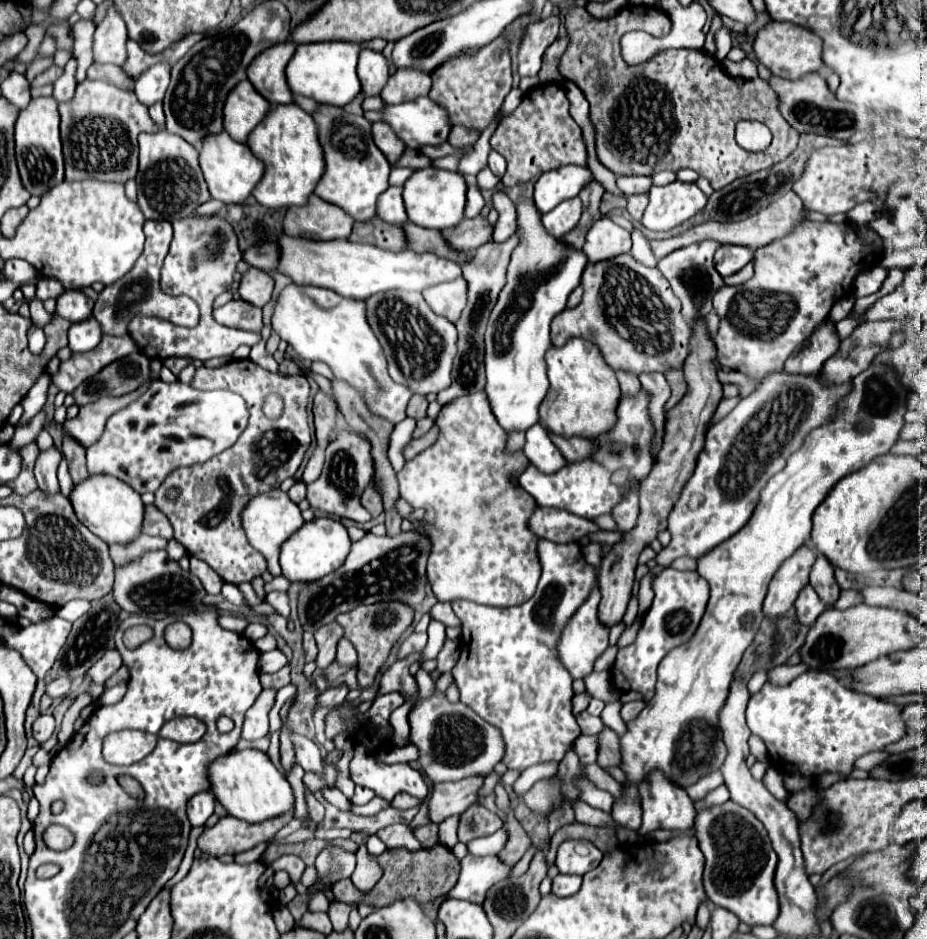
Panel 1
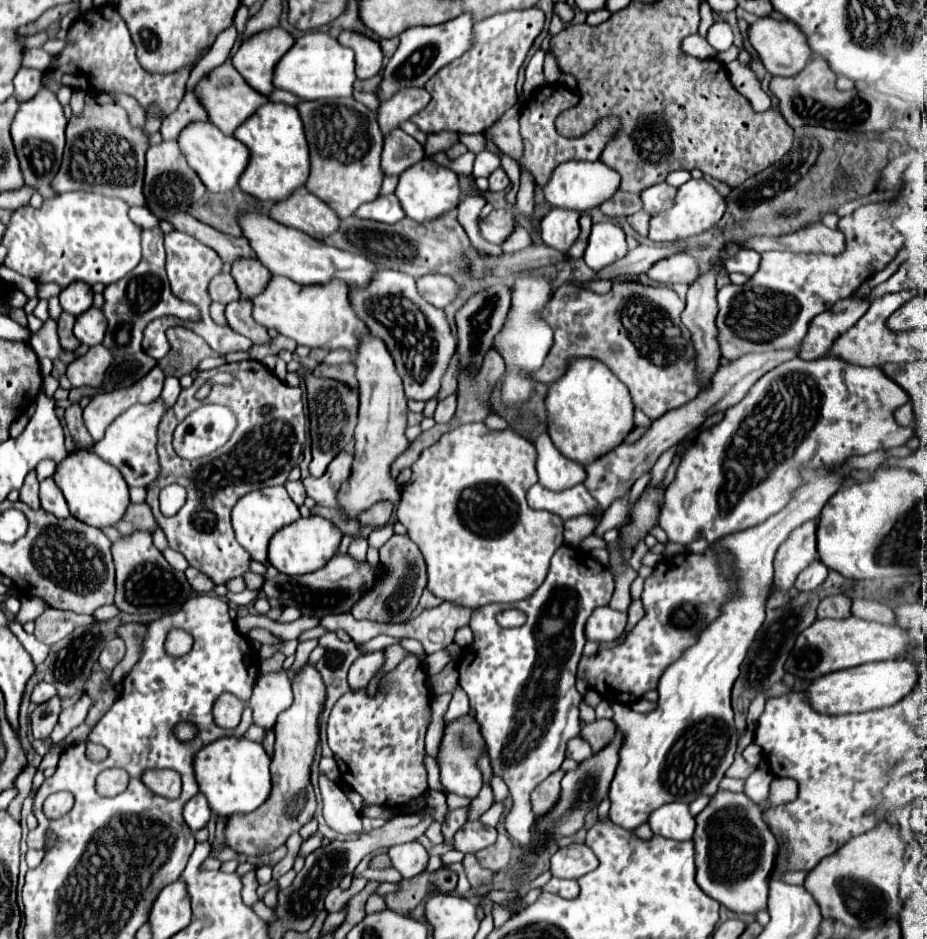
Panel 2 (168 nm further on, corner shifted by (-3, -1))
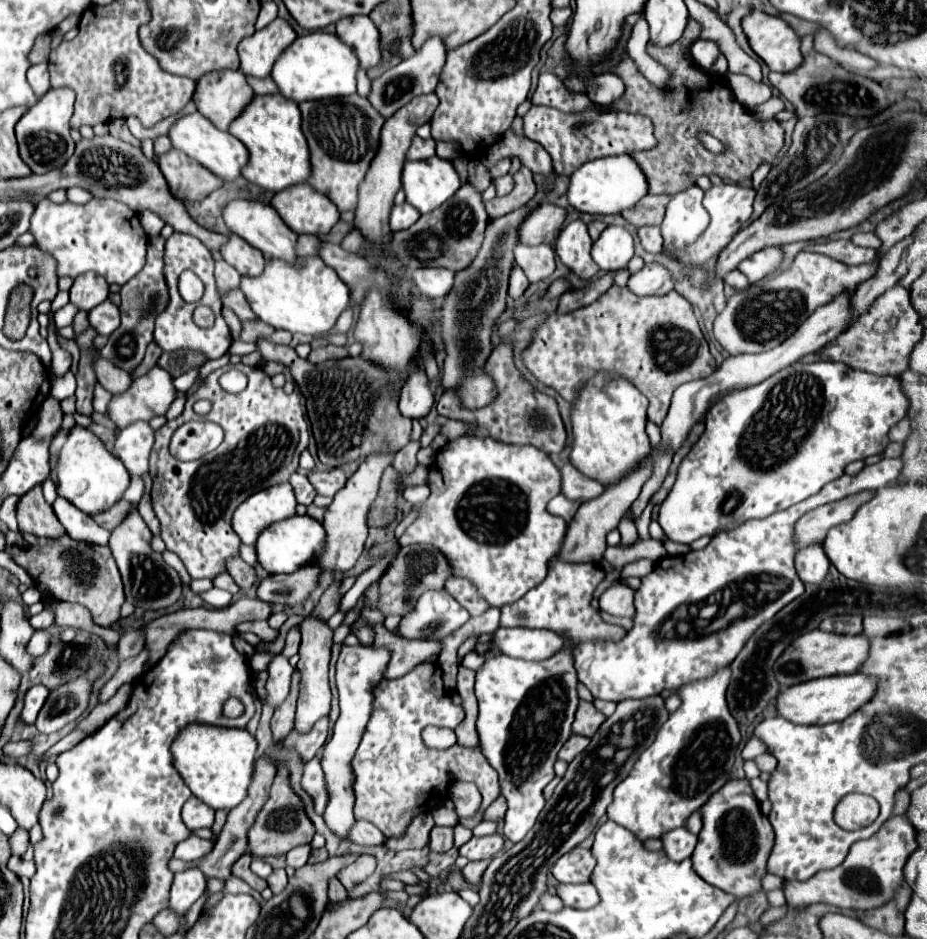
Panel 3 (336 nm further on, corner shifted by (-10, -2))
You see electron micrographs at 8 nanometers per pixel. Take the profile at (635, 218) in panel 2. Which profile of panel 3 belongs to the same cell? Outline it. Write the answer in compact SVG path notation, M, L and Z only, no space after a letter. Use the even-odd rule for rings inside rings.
M644 225L638 229L638 237L640 237L640 243L642 247L648 251L648 253L654 253L654 255L660 255L662 253L662 235L660 235L660 229L654 225Z

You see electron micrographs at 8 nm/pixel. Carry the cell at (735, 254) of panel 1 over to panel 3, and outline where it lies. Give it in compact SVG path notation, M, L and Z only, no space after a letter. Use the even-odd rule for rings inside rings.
M766 247L754 253L752 257L748 257L746 261L742 261L738 269L750 279L750 283L758 283L762 277L766 277L778 267L780 259L782 259L782 251L778 247Z

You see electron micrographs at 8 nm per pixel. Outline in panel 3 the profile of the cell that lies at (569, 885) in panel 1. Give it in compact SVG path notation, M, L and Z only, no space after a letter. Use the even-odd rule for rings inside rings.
M560 883L556 887L556 893L566 907L574 907L574 909L590 909L596 905L596 901L600 901L598 891L592 883L580 883L580 885Z

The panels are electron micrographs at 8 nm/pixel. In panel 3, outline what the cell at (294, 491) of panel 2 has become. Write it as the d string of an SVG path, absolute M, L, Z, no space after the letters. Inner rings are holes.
M294 473L290 477L290 485L294 487L294 493L296 493L296 501L302 503L302 505L310 505L316 497L316 491L312 487L312 483L308 481L308 477L304 473Z

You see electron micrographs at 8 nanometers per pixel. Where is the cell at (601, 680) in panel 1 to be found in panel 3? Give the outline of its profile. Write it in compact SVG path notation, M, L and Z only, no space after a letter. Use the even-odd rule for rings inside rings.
M730 665L720 667L712 677L704 677L700 681L690 681L678 687L680 707L668 717L668 721L656 733L654 743L644 749L634 763L630 775L616 785L614 803L608 807L608 817L628 831L636 833L642 841L650 837L662 837L664 831L684 825L690 813L698 811L728 779L730 769L734 765L734 753L740 745L740 729L736 719L732 717L726 701L726 689L730 681Z

